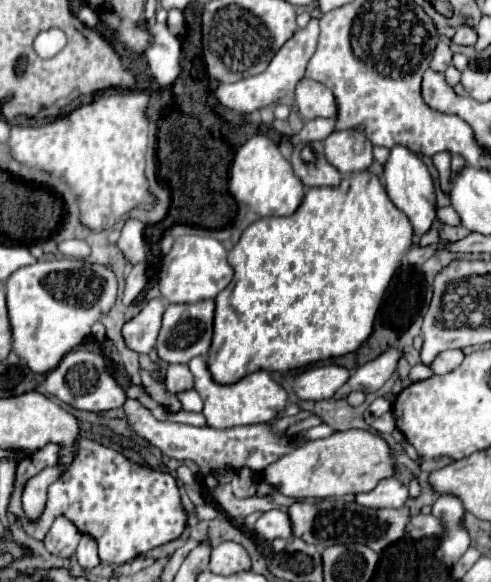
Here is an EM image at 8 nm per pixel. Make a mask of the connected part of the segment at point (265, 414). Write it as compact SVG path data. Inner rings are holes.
M195 356L193 360L189 360L187 366L195 378L193 388L205 402L203 414L207 418L207 426L223 430L223 428L233 428L233 426L269 422L287 406L287 392L277 382L273 382L269 372L265 372L265 370L251 372L235 384L217 384L217 382L213 382L209 366L203 356Z

